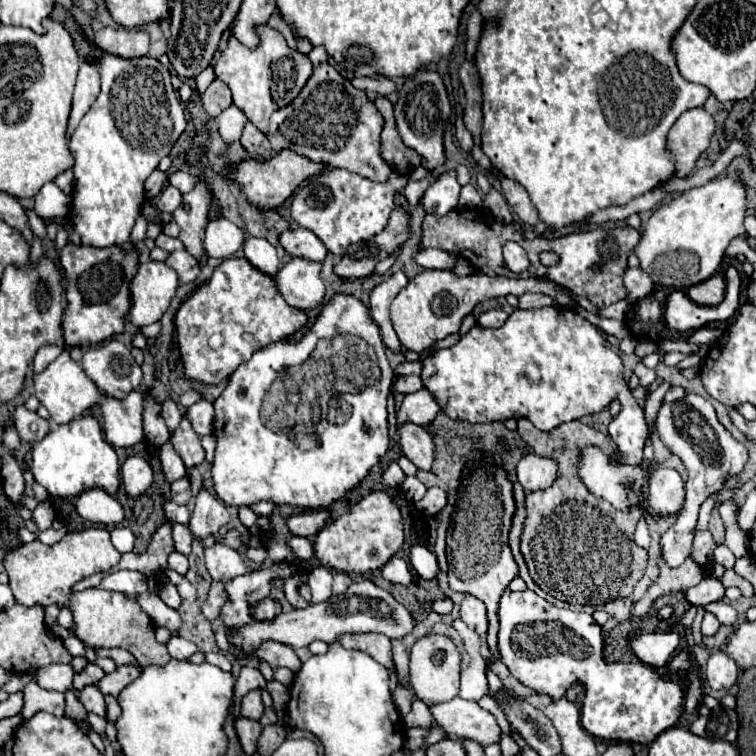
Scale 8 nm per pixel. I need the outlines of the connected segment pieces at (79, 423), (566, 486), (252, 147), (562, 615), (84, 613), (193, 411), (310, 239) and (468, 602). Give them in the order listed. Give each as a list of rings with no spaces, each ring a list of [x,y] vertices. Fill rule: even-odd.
[[[81,416],[69,424],[55,426],[43,440],[33,444],[31,472],[55,498],[79,496],[83,490],[101,488],[107,494],[119,490],[119,460],[113,446],[103,438],[101,426],[93,416]]]
[[[527,418],[517,420],[519,436],[541,456],[549,455],[559,464],[557,480],[549,490],[527,494],[527,520],[521,532],[521,554],[533,582],[547,594],[569,604],[593,604],[631,596],[635,584],[643,578],[647,568],[647,550],[633,542],[635,524],[641,510],[617,512],[603,498],[595,498],[577,478],[577,458],[587,444],[601,446],[607,454],[613,452],[607,438],[595,428],[573,420],[551,432],[537,430]]]
[[[321,64],[313,70],[313,76],[301,94],[289,104],[289,108],[273,114],[271,134],[263,134],[251,122],[245,122],[239,142],[249,154],[261,154],[265,160],[273,158],[279,150],[289,148],[311,158],[313,162],[323,162],[331,168],[345,168],[373,182],[387,182],[393,170],[379,154],[381,128],[383,116],[365,96],[365,92],[353,88],[349,80],[345,80],[333,66]]]
[[[505,590],[499,602],[499,624],[501,662],[521,684],[533,688],[537,694],[547,694],[549,698],[553,698],[553,702],[565,696],[565,692],[575,682],[579,682],[585,688],[581,724],[593,738],[599,738],[603,742],[651,744],[661,732],[665,732],[679,720],[685,698],[683,678],[679,674],[647,666],[643,662],[607,662],[603,656],[603,632],[591,614],[573,612],[568,607],[557,608],[529,590]]]
[[[89,588],[73,594],[67,606],[73,614],[71,634],[79,638],[87,648],[125,648],[137,658],[139,666],[165,666],[171,660],[167,648],[155,640],[153,620],[141,610],[137,602],[131,602],[125,594]]]
[[[199,400],[197,404],[185,408],[185,416],[199,436],[213,432],[213,404],[209,400]]]
[[[301,226],[295,230],[281,232],[279,242],[291,256],[299,256],[299,258],[313,260],[313,262],[323,262],[327,256],[325,244],[311,230],[301,228]]]
[[[467,594],[465,600],[461,602],[461,620],[471,628],[475,630],[477,634],[485,634],[487,632],[487,610],[485,610],[485,604]]]

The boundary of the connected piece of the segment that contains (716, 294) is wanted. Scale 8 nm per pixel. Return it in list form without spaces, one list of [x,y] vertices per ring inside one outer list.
[[[717,272],[711,278],[707,278],[705,282],[697,284],[697,286],[691,286],[687,290],[687,296],[699,306],[717,306],[725,296],[725,280]]]

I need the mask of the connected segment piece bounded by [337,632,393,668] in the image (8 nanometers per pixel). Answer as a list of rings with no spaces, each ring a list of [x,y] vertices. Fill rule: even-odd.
[[[341,634],[341,638],[337,638],[341,646],[345,648],[355,648],[355,650],[363,650],[367,652],[371,658],[375,658],[377,662],[381,662],[387,668],[393,668],[393,660],[391,660],[391,640],[383,634]]]

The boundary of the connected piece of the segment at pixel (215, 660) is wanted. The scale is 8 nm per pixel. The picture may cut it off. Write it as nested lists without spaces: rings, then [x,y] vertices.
[[[213,652],[213,654],[205,654],[205,660],[209,662],[209,664],[215,664],[215,666],[219,666],[221,670],[225,670],[225,672],[231,672],[231,662],[227,660],[227,656],[223,656],[221,652]]]

